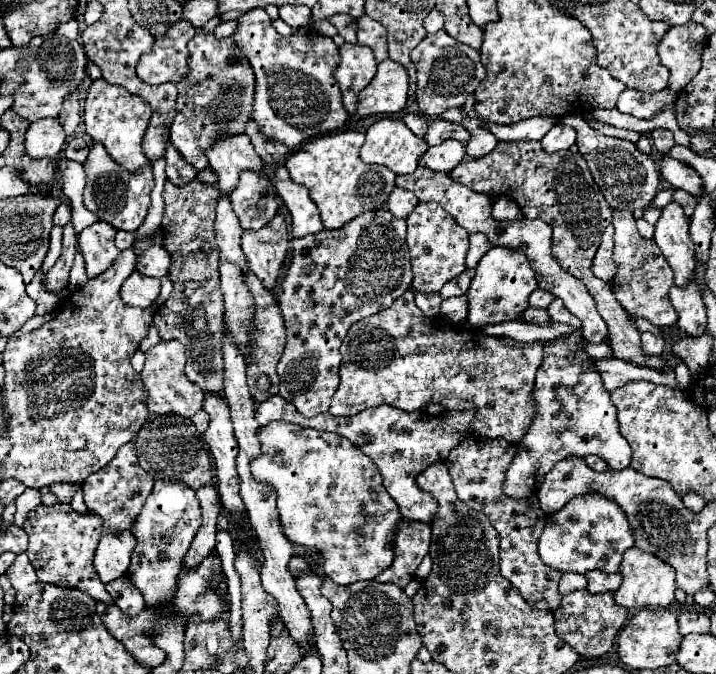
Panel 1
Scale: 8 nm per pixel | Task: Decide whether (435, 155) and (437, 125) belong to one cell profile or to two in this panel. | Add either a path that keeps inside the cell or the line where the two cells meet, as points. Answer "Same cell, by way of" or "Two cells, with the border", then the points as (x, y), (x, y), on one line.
Two cells, with the border (429, 146), (441, 144), (442, 142), (448, 141), (449, 139), (459, 140), (460, 142), (462, 142), (462, 144), (465, 145)

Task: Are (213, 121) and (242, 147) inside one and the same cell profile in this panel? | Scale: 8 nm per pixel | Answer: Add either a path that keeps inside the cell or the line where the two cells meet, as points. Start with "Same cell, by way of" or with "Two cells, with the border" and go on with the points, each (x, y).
Two cells, with the border (209, 165), (206, 152), (214, 145), (214, 142), (218, 142), (218, 140), (225, 137), (239, 136), (246, 133)

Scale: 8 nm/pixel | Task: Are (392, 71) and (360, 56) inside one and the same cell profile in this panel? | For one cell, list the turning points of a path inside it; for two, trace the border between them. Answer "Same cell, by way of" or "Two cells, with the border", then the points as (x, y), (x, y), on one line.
Two cells, with the border (356, 116), (359, 102), (358, 94), (370, 84), (372, 78), (376, 75), (378, 63)

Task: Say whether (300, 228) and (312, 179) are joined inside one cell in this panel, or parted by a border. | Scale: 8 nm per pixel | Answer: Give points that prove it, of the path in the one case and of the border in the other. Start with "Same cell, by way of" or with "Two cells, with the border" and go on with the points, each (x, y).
Two cells, with the border (285, 165), (290, 178), (309, 190), (310, 198), (318, 207), (320, 218), (325, 227)

